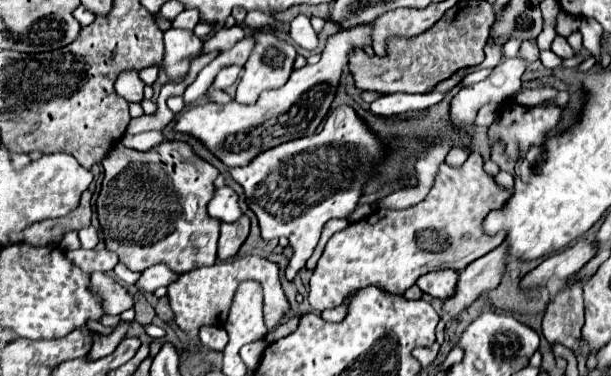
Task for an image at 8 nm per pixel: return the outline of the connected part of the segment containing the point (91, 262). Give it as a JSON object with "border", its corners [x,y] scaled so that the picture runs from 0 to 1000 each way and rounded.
{"border":[[[129,660],[126,668],[108,668],[106,684],[116,699],[126,705],[133,721],[146,729],[152,726],[152,721],[182,721],[195,694],[191,678],[175,668],[175,662],[152,668],[152,662]]]}

